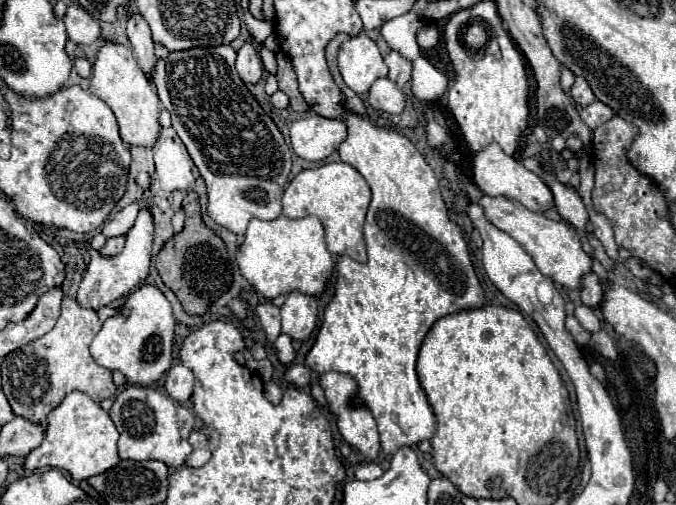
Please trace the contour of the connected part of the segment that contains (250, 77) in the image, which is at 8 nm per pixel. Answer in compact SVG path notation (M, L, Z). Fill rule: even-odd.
M247 41L237 51L237 73L245 83L257 83L263 75L263 63L253 41Z

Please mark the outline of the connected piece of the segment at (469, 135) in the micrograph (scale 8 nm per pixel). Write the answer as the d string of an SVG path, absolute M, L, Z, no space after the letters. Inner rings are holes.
M479 1L473 7L453 13L443 29L443 39L449 59L457 71L455 83L447 91L447 103L463 139L471 151L479 151L487 143L495 141L507 155L513 155L529 117L527 71L519 49L503 29L495 1ZM471 25L485 29L485 41L481 45L471 45L467 41Z

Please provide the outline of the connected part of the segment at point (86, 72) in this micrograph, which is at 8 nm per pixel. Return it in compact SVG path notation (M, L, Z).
M77 57L77 59L73 59L73 67L75 67L75 71L79 73L79 77L91 77L93 63L89 63L85 57Z

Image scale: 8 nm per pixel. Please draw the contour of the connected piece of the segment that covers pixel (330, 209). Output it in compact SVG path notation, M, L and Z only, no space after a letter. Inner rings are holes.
M325 163L315 169L305 169L293 177L283 193L283 215L289 219L301 219L315 215L327 233L327 249L333 255L347 255L359 263L367 261L363 223L371 201L371 189L361 173L347 163Z

